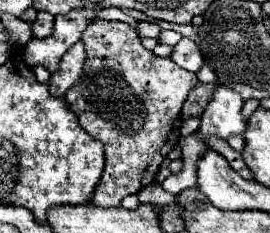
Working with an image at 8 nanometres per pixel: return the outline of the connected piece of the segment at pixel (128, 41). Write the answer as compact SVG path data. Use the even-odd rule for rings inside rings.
M96 19L86 27L82 43L86 49L82 87L72 87L64 95L64 99L72 113L78 117L80 127L84 127L90 137L98 139L104 145L106 165L96 187L96 193L92 197L92 203L98 207L118 207L126 195L138 193L142 187L154 181L164 157L178 145L182 105L188 93L198 85L198 77L196 73L178 67L172 59L158 57L154 55L154 51L148 51L142 45L138 33L128 23Z

